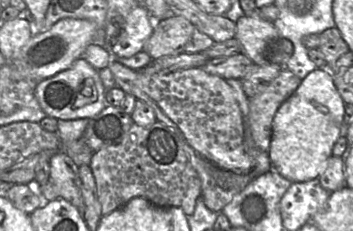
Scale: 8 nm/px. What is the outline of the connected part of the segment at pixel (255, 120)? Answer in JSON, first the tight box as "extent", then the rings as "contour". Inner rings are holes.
{"extent":[249,68,302,152],"contour":[[[282,68],[264,91],[249,99],[251,133],[260,150],[269,152],[275,114],[301,82],[302,79],[290,70]]]}

